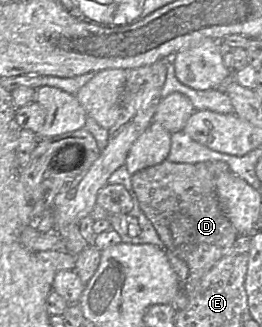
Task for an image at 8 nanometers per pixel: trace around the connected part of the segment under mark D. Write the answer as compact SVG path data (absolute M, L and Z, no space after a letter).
M166 159L131 175L132 187L142 212L153 224L166 249L185 261L189 268L188 278L183 284L183 292L188 298L195 296L195 289L201 279L231 250L239 237L237 230L224 214L216 193L217 177L225 171L229 171L229 166L221 161L174 163Z

